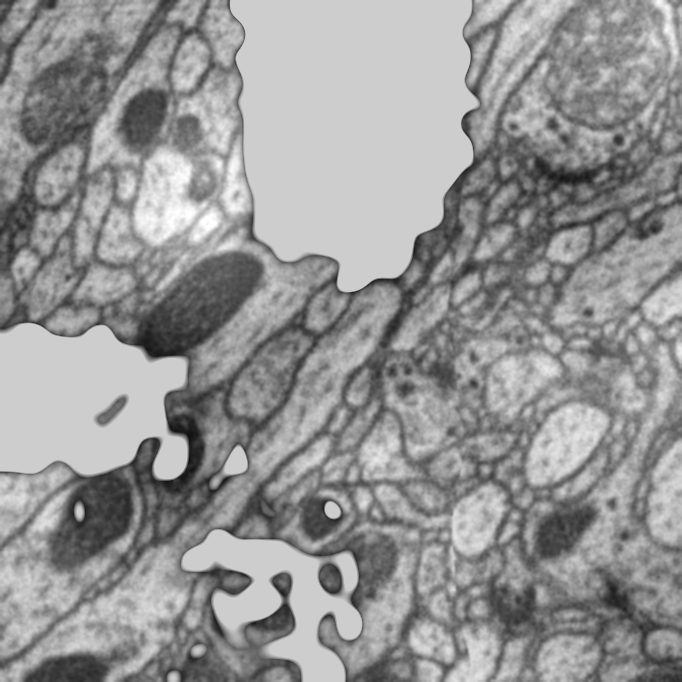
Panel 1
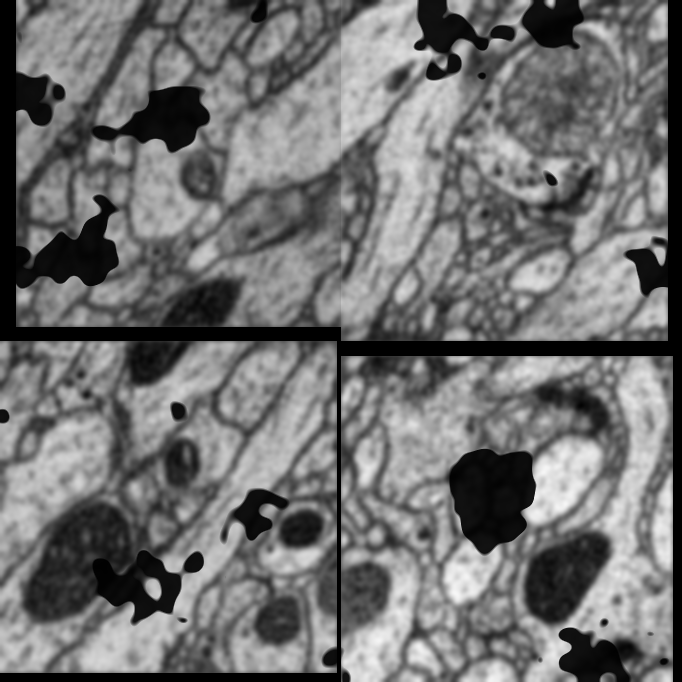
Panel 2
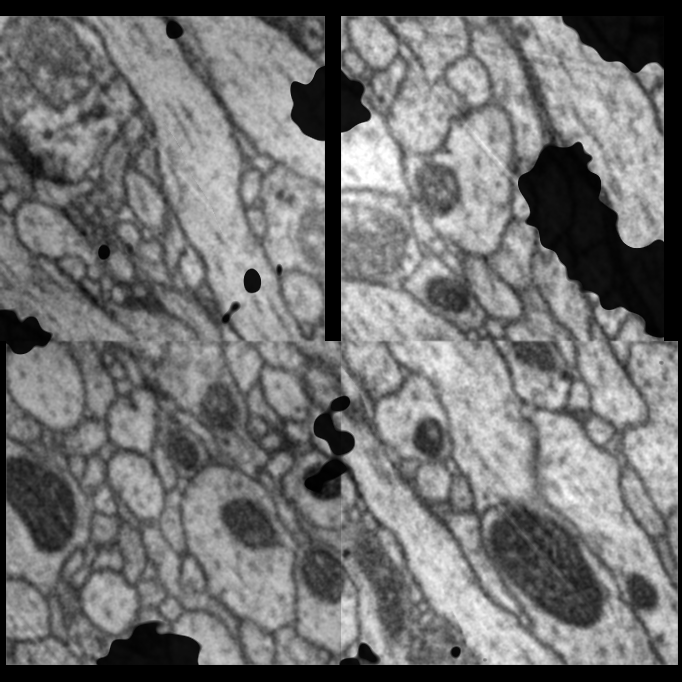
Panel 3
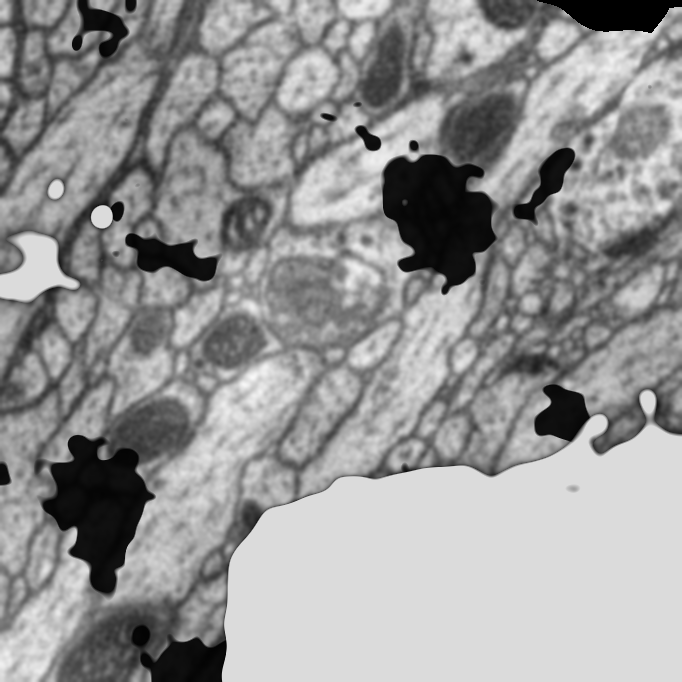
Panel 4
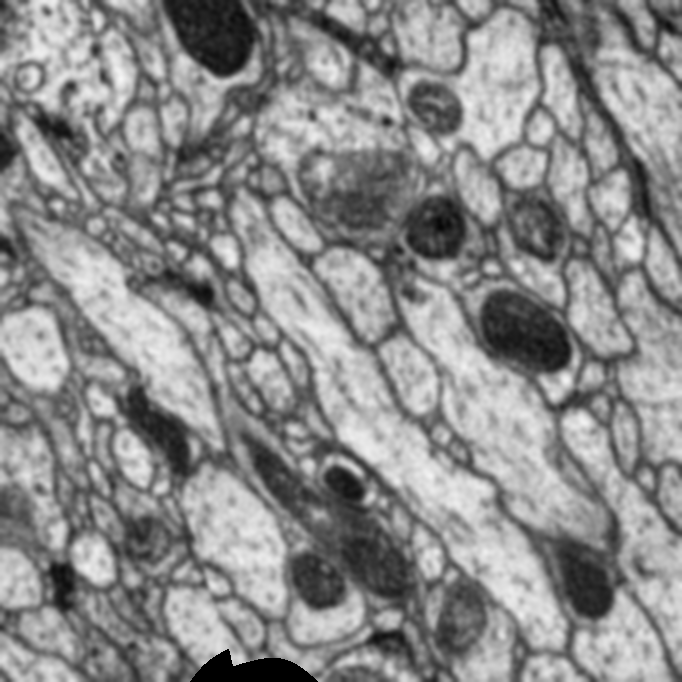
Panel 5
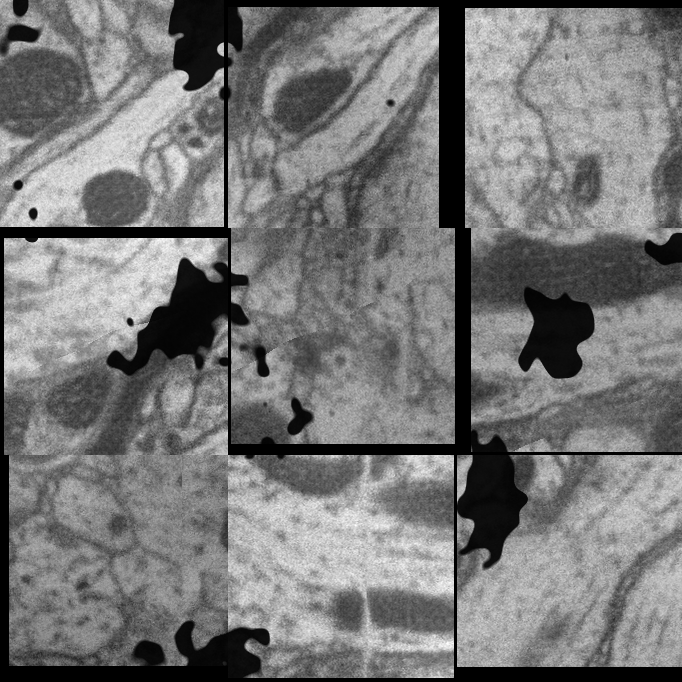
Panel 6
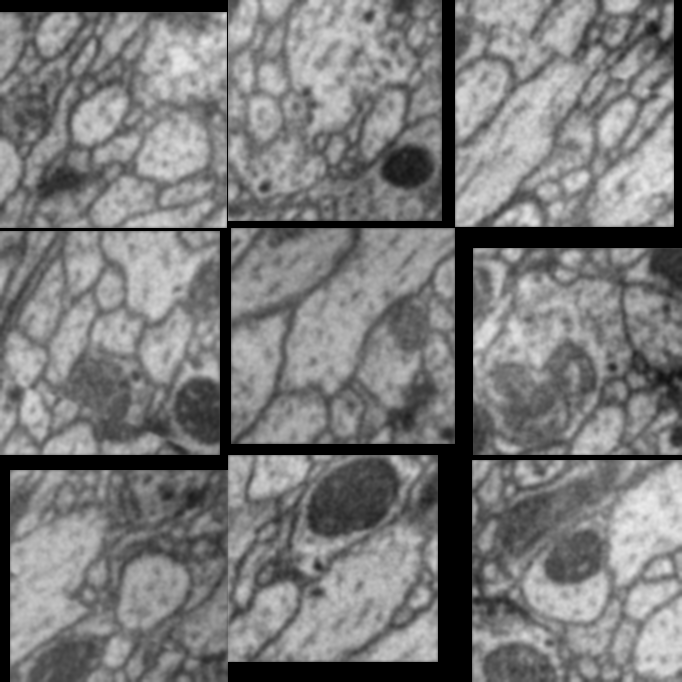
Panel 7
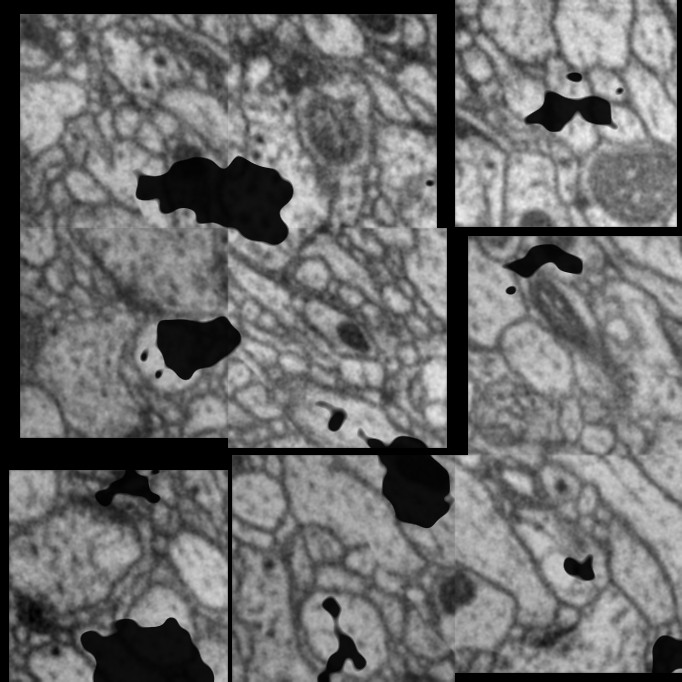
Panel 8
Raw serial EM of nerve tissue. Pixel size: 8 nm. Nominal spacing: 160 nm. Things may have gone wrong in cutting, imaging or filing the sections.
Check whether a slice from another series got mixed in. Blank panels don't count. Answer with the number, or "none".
6

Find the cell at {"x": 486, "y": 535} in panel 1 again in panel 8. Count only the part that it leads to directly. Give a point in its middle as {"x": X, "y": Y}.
{"x": 257, "y": 500}

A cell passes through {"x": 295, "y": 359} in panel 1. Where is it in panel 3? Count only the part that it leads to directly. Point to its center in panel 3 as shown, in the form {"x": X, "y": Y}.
{"x": 362, "y": 348}

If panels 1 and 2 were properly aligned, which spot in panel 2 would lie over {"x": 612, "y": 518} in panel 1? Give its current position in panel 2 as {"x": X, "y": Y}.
{"x": 610, "y": 563}

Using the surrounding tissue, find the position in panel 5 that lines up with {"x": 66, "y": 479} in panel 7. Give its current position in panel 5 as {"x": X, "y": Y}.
{"x": 130, "y": 256}

